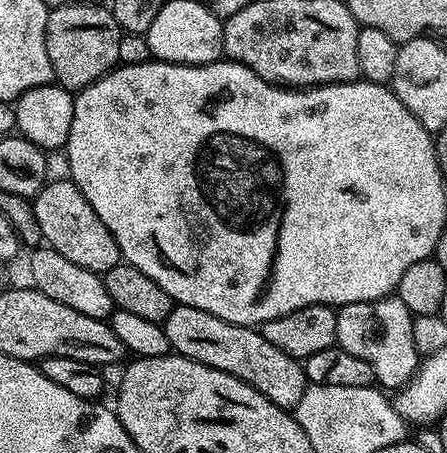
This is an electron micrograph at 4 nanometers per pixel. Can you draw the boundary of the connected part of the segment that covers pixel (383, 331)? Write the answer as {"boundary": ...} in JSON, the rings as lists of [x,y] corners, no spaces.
{"boundary":[[[397,297],[345,303],[336,310],[336,344],[353,357],[369,361],[373,365],[375,383],[380,388],[402,389],[415,378],[421,364],[417,345],[413,345],[413,316],[411,310]]]}

